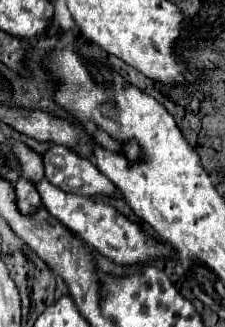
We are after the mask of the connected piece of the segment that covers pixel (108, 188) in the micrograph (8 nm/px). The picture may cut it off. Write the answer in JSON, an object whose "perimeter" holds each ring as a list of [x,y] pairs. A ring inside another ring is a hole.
{"perimeter":[[[52,146],[44,156],[44,170],[46,180],[52,182],[56,188],[68,194],[82,194],[82,196],[96,196],[96,194],[114,194],[114,184],[102,176],[102,172],[84,156],[76,154],[68,146]],[[62,156],[66,160],[64,166],[56,166],[54,158]]]}

